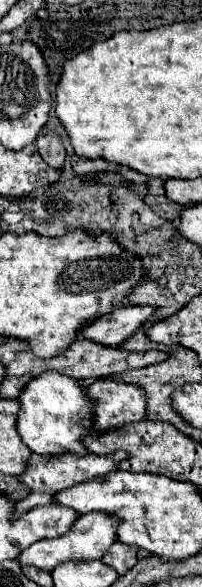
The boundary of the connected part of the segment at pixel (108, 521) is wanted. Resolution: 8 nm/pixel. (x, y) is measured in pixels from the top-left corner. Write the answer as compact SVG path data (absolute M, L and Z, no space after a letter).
M87 513L87 517L81 517L75 521L73 529L57 539L43 539L33 543L31 547L23 549L19 555L21 565L33 565L43 571L55 569L61 561L71 559L71 561L87 561L87 559L101 559L109 547L115 543L115 519L113 517L103 517L103 513Z

